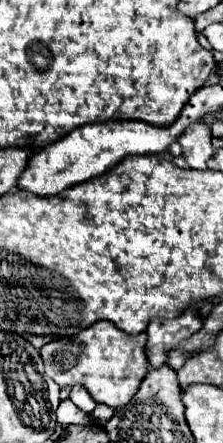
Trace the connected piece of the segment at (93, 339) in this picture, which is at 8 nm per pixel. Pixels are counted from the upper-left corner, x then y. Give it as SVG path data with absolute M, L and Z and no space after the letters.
M98 322L86 328L86 332L78 332L70 340L48 342L44 348L40 348L40 356L44 360L46 376L52 378L60 388L82 384L98 404L106 404L118 410L134 398L140 382L148 372L144 344L144 332L130 336L114 328L114 324L110 322Z

